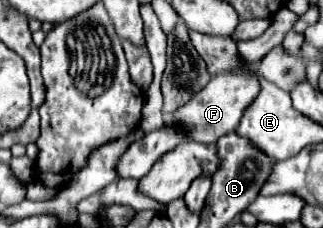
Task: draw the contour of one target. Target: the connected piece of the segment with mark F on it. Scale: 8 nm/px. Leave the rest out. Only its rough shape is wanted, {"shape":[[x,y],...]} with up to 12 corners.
{"shape":[[215,75],[173,113],[189,141],[235,131],[257,75]]}

